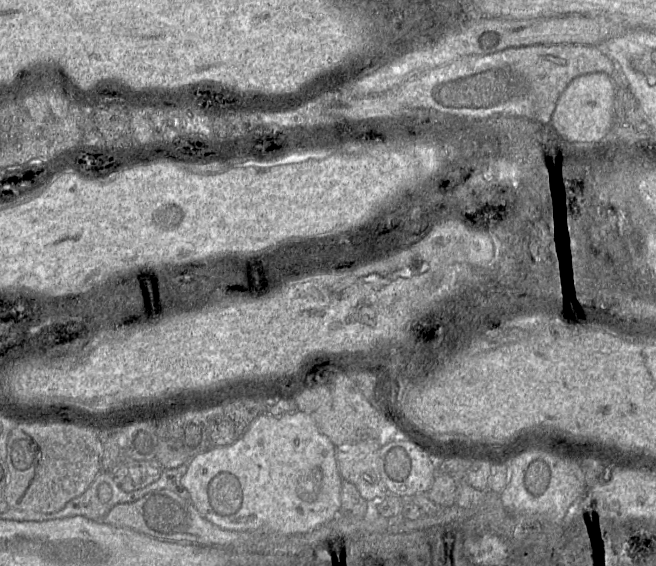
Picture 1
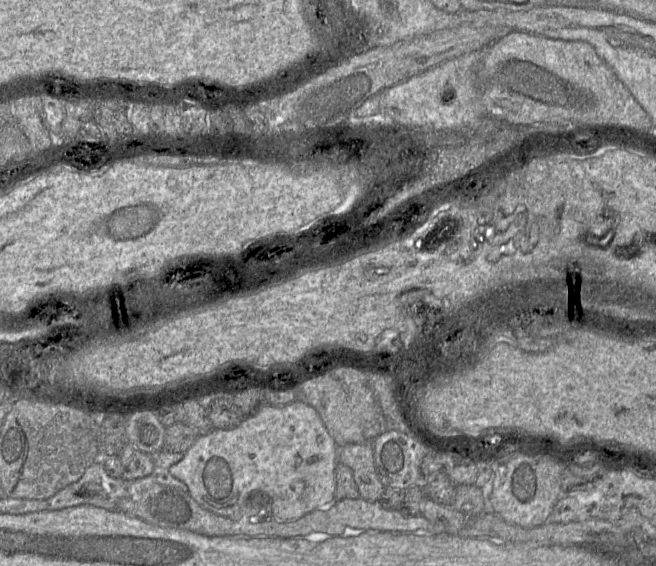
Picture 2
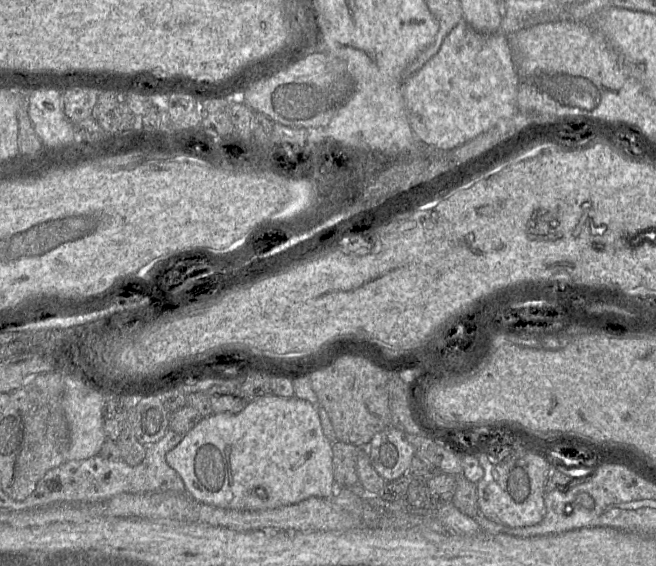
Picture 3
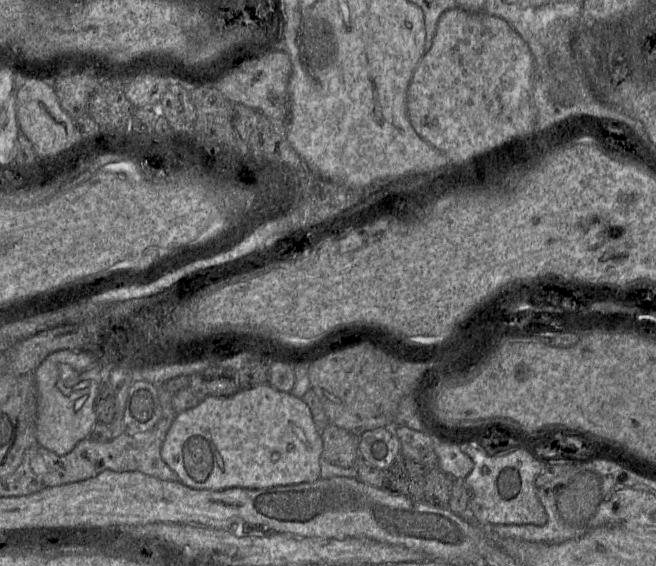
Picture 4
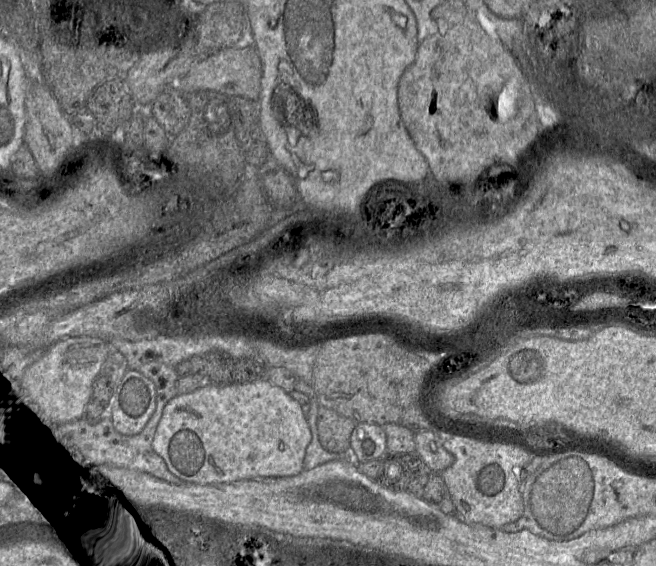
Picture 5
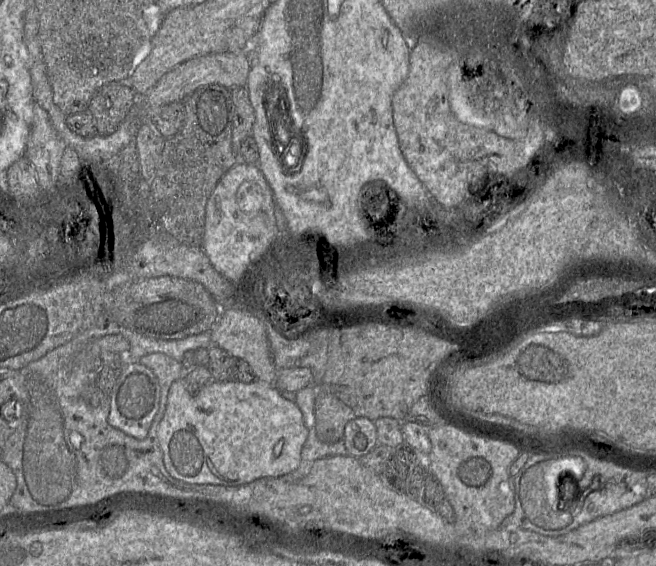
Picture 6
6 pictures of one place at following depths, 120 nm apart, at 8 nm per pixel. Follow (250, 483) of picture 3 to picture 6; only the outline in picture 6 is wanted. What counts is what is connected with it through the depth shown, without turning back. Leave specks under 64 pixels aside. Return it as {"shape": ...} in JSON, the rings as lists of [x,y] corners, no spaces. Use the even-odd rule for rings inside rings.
{"shape":[[[183,377],[175,380],[168,392],[165,412],[158,426],[158,442],[163,455],[163,463],[166,471],[175,479],[190,484],[214,484],[224,486],[239,486],[250,483],[262,477],[280,477],[295,471],[301,459],[301,451],[308,437],[308,429],[305,426],[302,412],[296,403],[285,399],[274,383],[266,383],[255,380],[250,383],[243,383],[235,379],[227,381],[212,380],[202,387],[196,395],[192,395],[183,381]]]}

